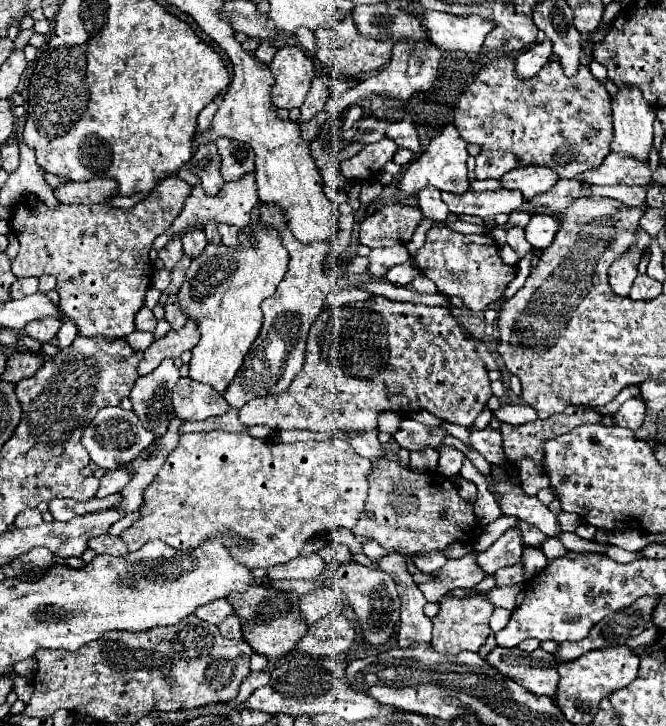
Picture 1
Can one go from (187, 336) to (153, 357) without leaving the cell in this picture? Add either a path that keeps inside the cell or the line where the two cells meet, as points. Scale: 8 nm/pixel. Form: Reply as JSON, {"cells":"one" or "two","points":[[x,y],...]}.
{"cells":"one","points":[[167,342]]}

